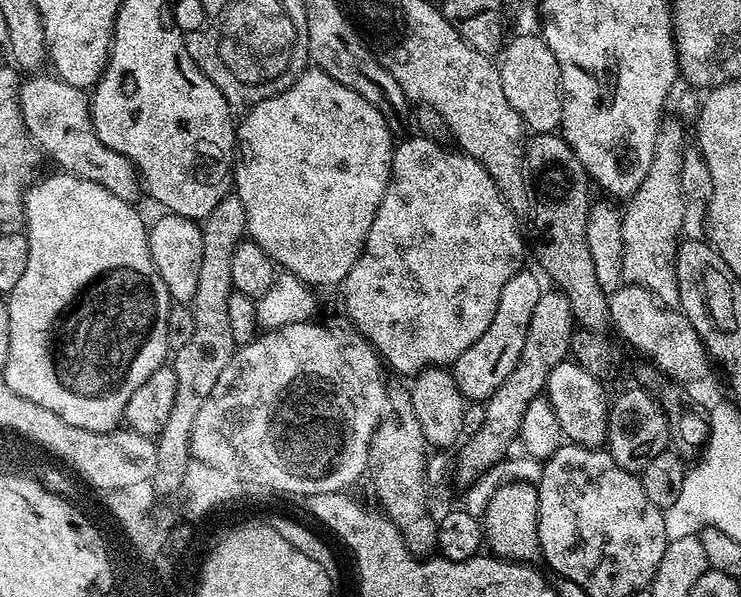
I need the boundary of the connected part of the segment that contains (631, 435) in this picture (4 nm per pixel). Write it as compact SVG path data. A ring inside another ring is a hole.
M632 386L629 392L621 394L617 400L611 401L608 410L608 439L606 451L614 458L614 462L627 472L639 473L650 462L650 458L658 458L658 454L669 451L670 437L665 409L660 409L652 401L653 393L639 386Z

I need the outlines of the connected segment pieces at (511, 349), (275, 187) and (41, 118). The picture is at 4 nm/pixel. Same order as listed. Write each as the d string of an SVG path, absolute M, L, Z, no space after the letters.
M521 270L502 286L502 295L498 298L498 310L494 310L494 319L486 326L486 334L474 342L451 365L450 371L456 380L456 386L465 401L480 400L486 402L510 378L514 366L518 366L518 358L522 354L522 342L526 342L526 329L530 327L530 317L534 314L534 306L542 291L541 277L535 271Z
M315 66L305 70L293 84L288 85L286 91L252 105L243 113L243 116L244 121L239 121L236 129L238 159L234 164L234 194L240 199L246 212L247 235L271 258L272 263L283 269L287 275L297 276L309 286L343 285L346 274L350 274L354 262L364 253L364 243L374 222L374 214L378 214L378 206L386 194L386 186L392 176L393 129L389 128L388 121L382 118L377 108L370 106L370 102L366 102L366 98L354 94L354 90L342 86L342 82L334 82L330 74Z
M44 75L25 79L21 83L18 97L24 124L33 140L39 144L41 153L45 157L53 156L64 167L61 169L65 173L78 176L82 180L95 180L97 184L107 185L112 182L108 180L116 179L120 183L119 195L125 198L133 198L132 196L142 192L133 169L129 167L128 159L119 156L117 152L111 152L96 137L92 128L89 93L85 89L70 86L62 79Z

